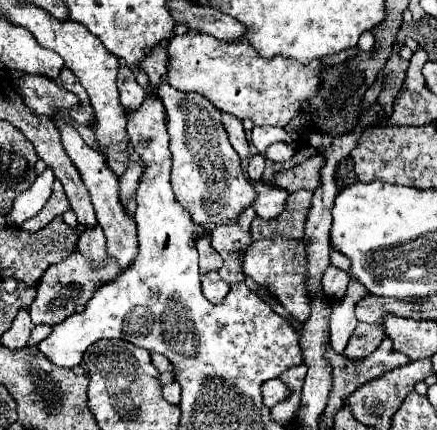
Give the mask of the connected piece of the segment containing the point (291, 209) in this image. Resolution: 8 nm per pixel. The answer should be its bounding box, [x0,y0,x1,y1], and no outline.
[250,190,312,240]

